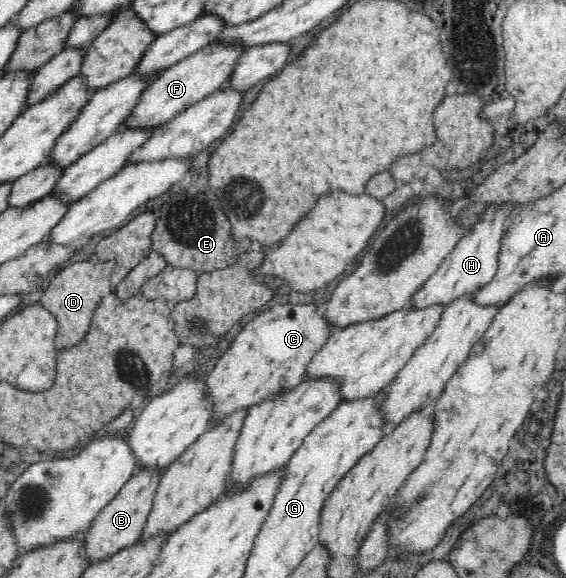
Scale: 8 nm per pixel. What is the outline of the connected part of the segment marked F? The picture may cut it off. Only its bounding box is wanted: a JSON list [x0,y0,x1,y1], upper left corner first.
[120,44,244,129]

